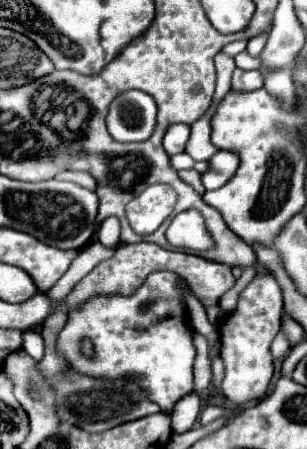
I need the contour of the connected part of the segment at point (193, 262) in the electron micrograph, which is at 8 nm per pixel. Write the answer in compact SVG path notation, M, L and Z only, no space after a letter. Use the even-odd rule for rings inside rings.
M140 241L134 245L120 245L114 253L112 259L98 263L68 295L68 307L72 307L78 301L84 301L88 297L92 297L94 293L132 293L150 273L154 271L172 271L176 275L182 275L190 281L190 287L194 289L194 293L198 295L198 299L204 303L206 311L208 311L208 319L212 323L216 323L224 313L218 307L220 297L232 289L236 285L236 277L232 275L232 267L224 265L224 263L216 263L216 261L208 261L204 257L198 255L188 255L188 253L180 253L180 251L166 251L156 243L148 243L148 241Z

